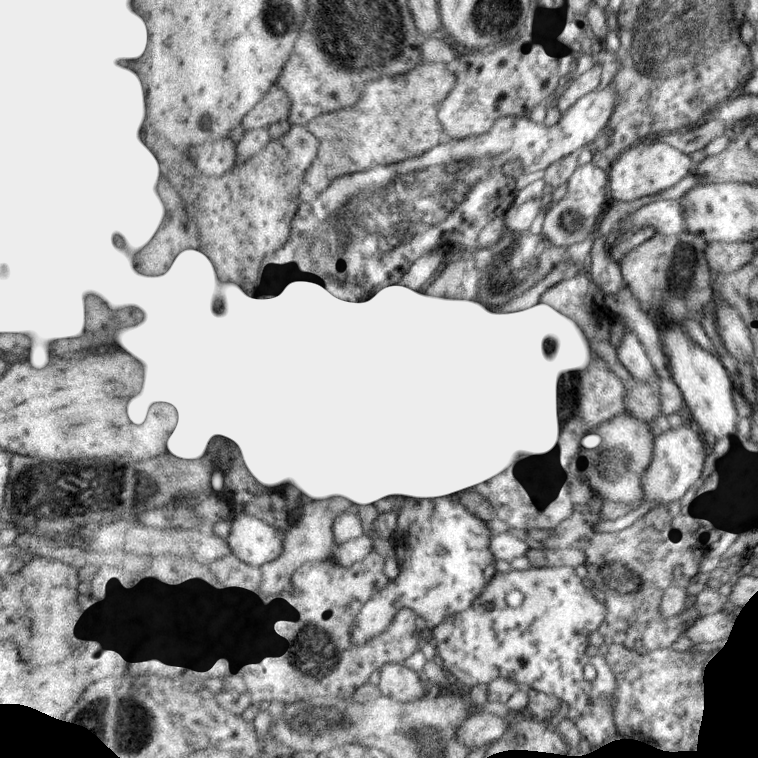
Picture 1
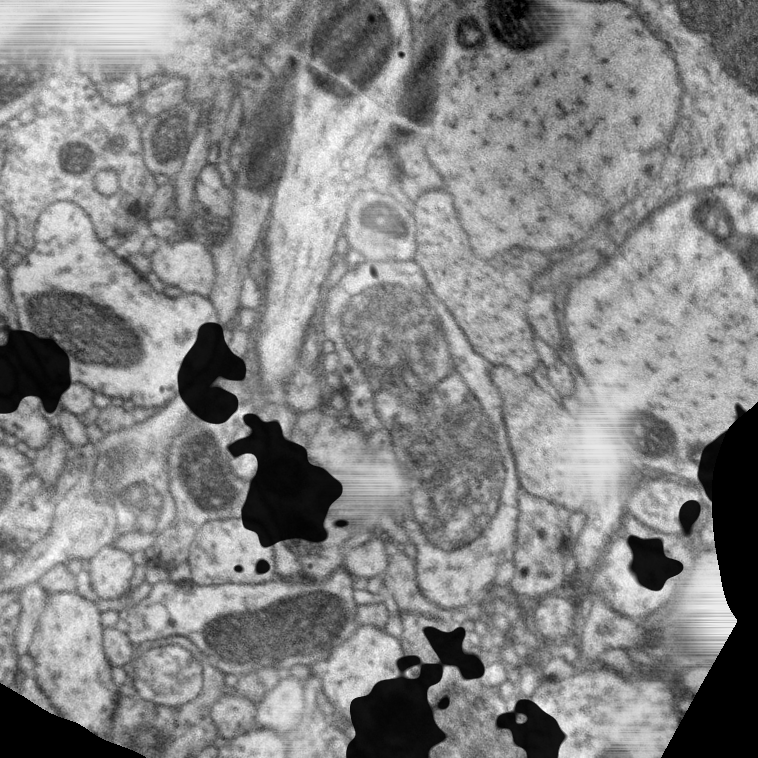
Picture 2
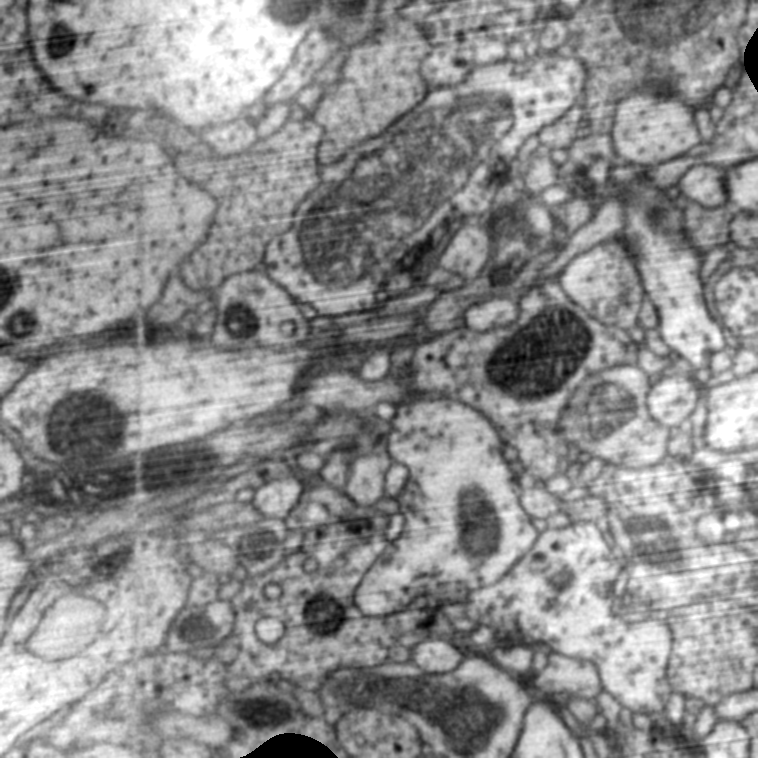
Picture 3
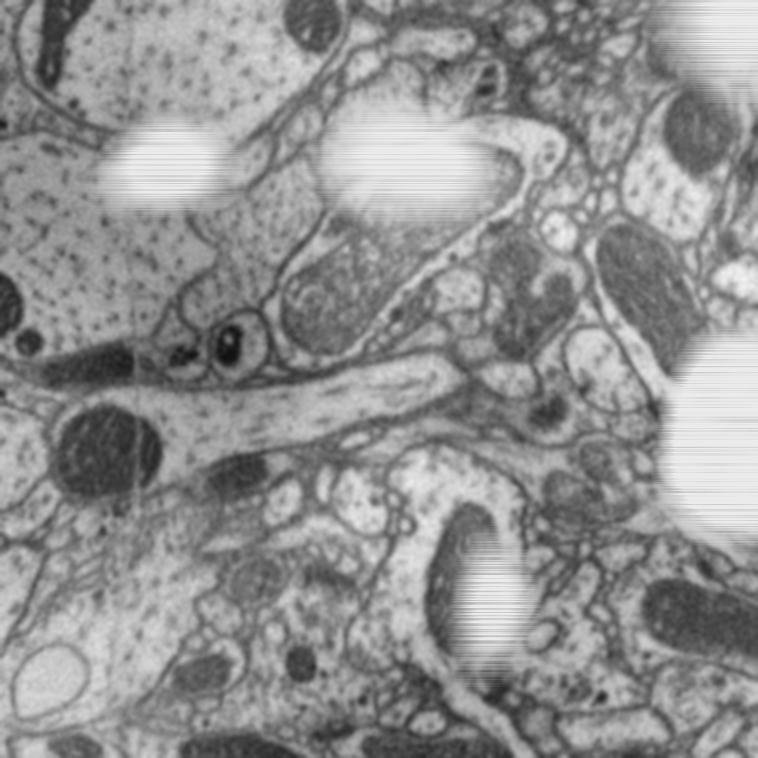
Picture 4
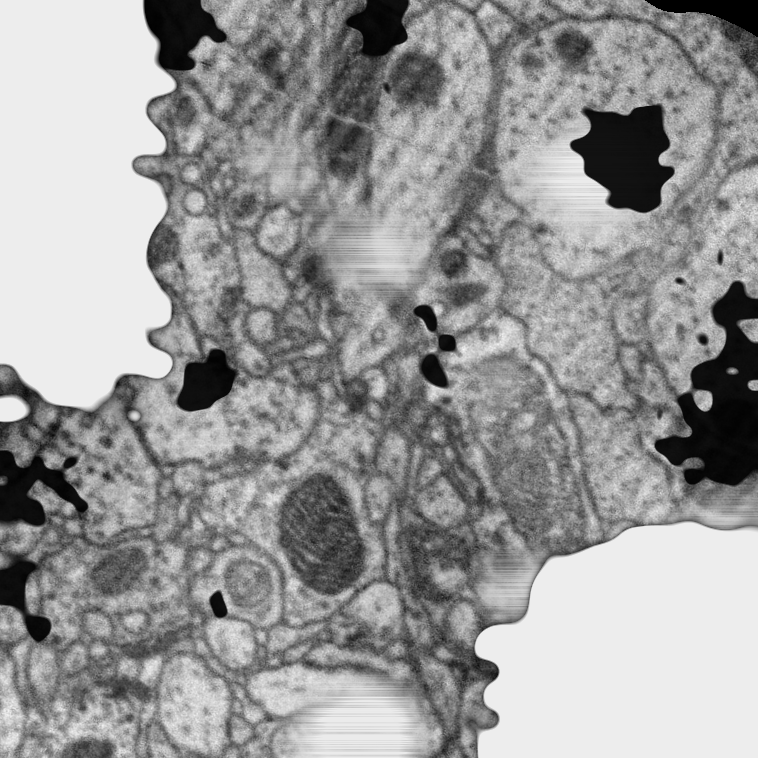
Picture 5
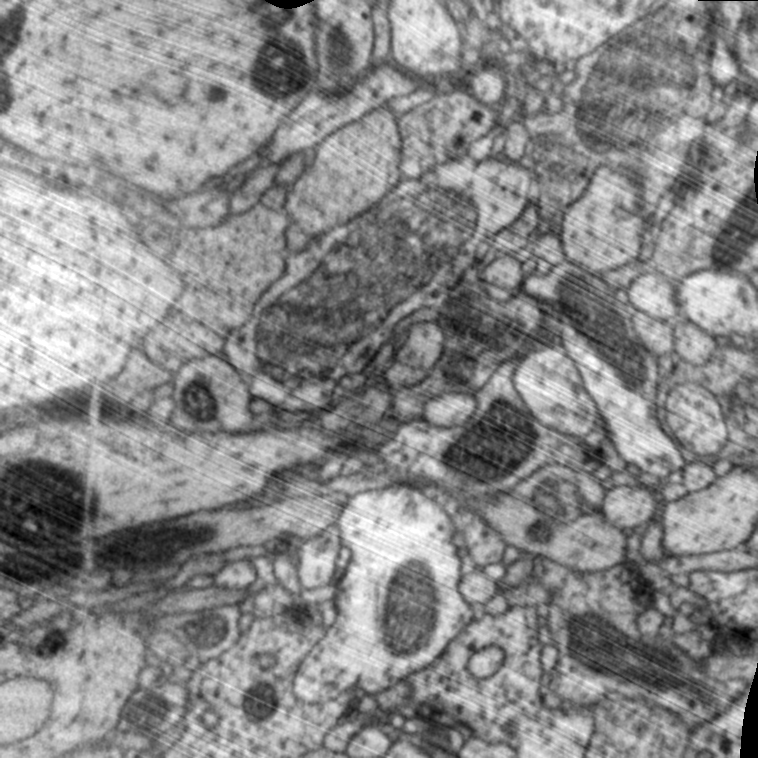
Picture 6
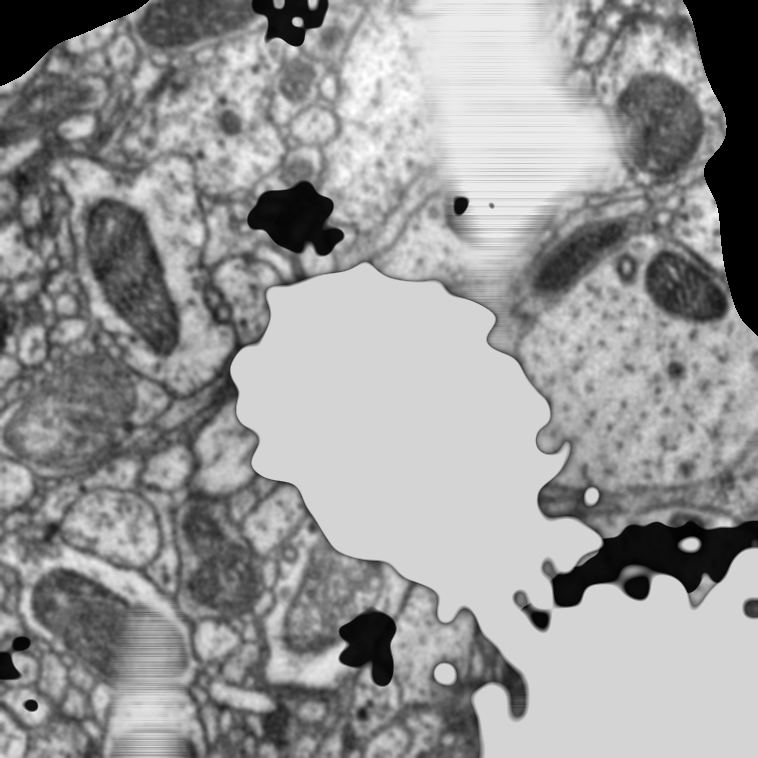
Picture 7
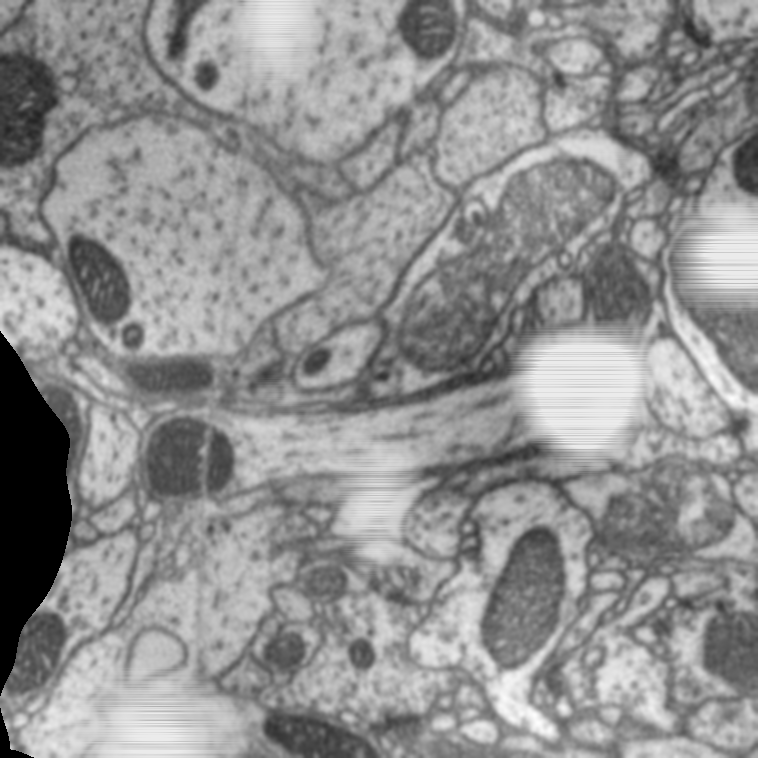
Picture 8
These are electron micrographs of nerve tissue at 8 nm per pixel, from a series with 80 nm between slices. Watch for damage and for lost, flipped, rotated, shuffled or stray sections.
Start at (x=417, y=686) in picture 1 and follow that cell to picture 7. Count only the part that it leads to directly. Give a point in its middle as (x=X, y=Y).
(x=78, y=126)

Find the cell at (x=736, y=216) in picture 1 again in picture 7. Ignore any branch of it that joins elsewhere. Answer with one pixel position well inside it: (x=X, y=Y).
(x=8, y=744)

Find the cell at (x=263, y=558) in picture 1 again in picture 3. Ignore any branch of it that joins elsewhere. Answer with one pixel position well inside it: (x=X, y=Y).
(x=275, y=499)

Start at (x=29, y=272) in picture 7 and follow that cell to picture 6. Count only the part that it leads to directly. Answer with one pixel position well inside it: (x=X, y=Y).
(x=508, y=708)

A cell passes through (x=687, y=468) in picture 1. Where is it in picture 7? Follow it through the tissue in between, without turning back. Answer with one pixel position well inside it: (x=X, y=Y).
(x=6, y=485)

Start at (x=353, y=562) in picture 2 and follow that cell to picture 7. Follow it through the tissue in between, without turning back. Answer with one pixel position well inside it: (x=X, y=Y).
(x=211, y=641)

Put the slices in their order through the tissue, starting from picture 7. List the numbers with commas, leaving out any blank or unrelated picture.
7, 8, 4, 2, 6, 3, 5, 1

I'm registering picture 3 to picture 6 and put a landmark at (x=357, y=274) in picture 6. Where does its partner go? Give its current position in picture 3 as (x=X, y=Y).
(x=396, y=175)

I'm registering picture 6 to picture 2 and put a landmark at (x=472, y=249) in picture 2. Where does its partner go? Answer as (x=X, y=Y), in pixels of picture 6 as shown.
(x=185, y=294)

